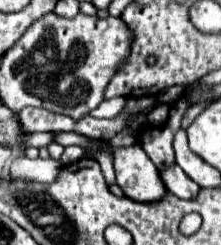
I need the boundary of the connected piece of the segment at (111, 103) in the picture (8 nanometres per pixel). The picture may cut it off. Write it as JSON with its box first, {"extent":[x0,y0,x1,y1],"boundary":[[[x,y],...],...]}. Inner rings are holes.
{"extent":[90,98,126,118],"boundary":[[[124,98],[104,100],[102,106],[98,106],[94,112],[90,112],[90,116],[94,116],[94,118],[114,118],[124,108],[124,104],[126,104]]]}

